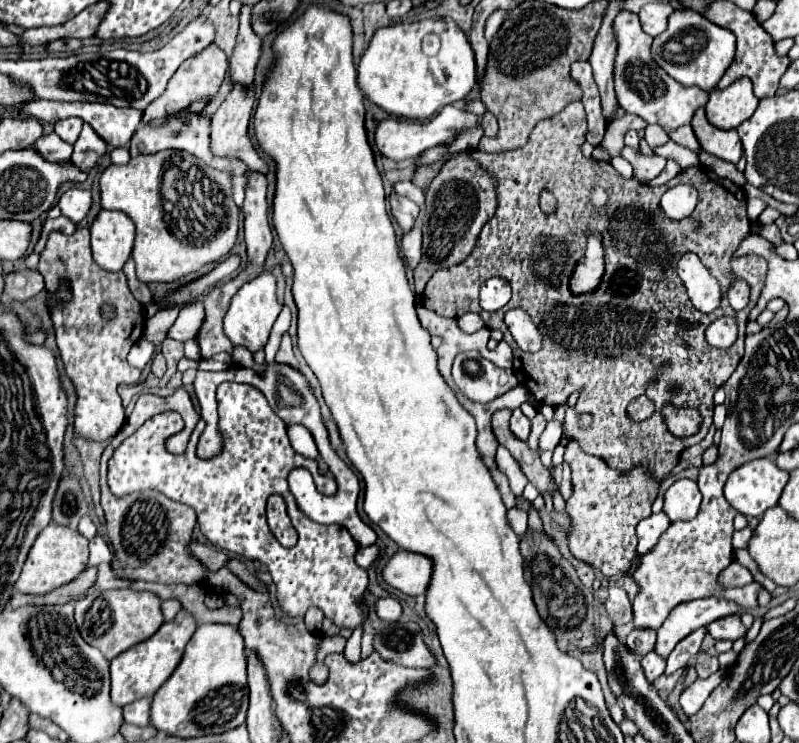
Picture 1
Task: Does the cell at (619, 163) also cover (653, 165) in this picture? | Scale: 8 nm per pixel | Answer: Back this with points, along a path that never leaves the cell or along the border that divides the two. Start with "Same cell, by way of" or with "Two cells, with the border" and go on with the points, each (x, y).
Two cells, with the border (620, 156), (624, 157), (624, 159), (628, 160), (632, 164), (632, 167), (634, 168), (635, 177)

